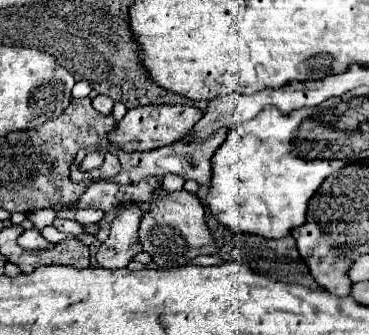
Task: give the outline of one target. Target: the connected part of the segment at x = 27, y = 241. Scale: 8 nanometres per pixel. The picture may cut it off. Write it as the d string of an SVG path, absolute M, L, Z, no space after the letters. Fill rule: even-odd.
M32 228L32 230L24 230L22 232L22 236L18 238L18 246L22 246L24 250L52 250L54 248L54 244L52 242L48 242L42 234L40 234L40 230L36 230L36 228Z

